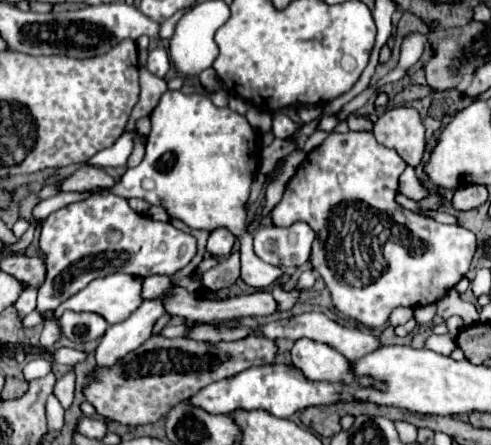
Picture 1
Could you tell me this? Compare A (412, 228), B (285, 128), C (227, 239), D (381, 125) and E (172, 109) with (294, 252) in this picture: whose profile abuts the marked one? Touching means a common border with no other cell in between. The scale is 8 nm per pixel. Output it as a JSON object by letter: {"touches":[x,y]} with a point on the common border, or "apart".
{"A":{"touches":[297,221]},"B":"apart","C":"apart","D":"apart","E":{"touches":[259,257]}}

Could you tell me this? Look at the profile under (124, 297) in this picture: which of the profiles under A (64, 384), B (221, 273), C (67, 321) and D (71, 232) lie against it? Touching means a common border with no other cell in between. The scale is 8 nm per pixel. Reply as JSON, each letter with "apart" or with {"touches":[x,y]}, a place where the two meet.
{"A":"apart","B":"apart","C":{"touches":[86,311]},"D":{"touches":[96,279]}}

